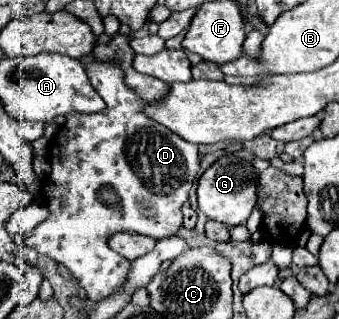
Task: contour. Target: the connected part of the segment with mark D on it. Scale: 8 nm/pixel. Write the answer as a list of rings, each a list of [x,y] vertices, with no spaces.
[[[93,55],[85,59],[85,69],[91,85],[103,91],[107,107],[101,113],[66,115],[65,125],[59,129],[49,147],[49,183],[43,185],[43,195],[49,207],[47,221],[39,223],[31,233],[17,235],[17,243],[37,249],[39,253],[63,263],[87,291],[89,301],[107,297],[111,289],[117,289],[130,269],[130,261],[108,246],[108,239],[119,231],[135,231],[155,239],[171,237],[179,231],[183,215],[181,205],[189,197],[189,189],[199,173],[197,145],[171,133],[167,127],[143,113],[145,103],[125,85],[123,69],[117,61],[101,61]]]

